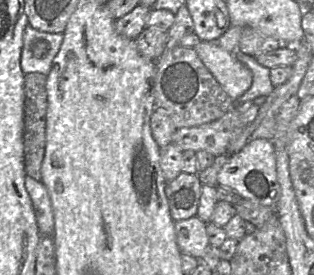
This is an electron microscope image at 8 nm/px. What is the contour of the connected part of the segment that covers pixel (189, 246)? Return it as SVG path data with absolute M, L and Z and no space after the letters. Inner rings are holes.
M196 215L189 219L175 221L175 232L176 232L176 239L177 244L182 252L182 254L189 254L194 257L202 257L205 253L209 251L210 248L217 248L212 247L208 240L208 235L206 231L206 224Z

